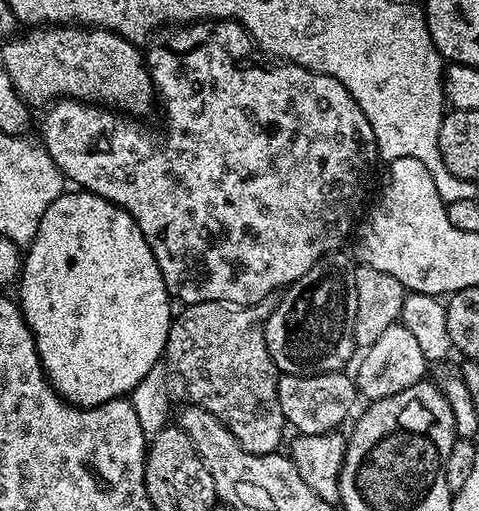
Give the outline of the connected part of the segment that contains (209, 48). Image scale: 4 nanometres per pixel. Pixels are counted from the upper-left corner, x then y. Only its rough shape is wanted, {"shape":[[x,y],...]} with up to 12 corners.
{"shape":[[238,21],[156,32],[163,141],[59,99],[41,144],[184,306],[342,250],[353,95]]}

